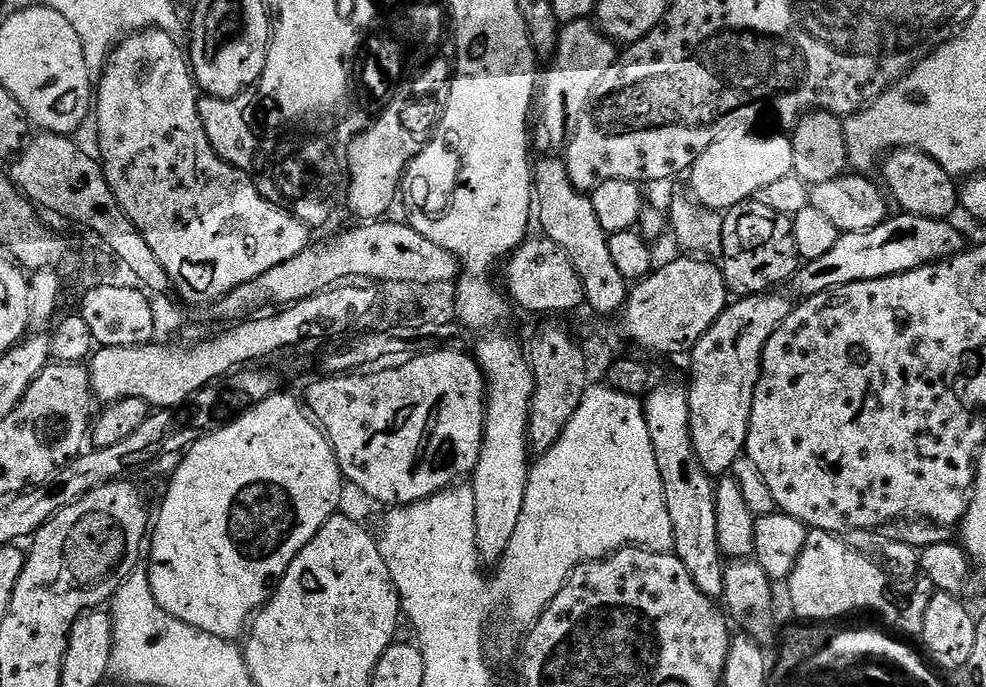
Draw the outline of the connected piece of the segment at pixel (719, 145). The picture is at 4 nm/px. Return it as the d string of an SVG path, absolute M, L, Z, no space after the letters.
M733 130L724 133L692 164L691 195L696 203L727 210L738 206L743 200L755 197L766 186L778 182L778 178L793 175L794 150L792 141L784 134L755 136L752 130Z

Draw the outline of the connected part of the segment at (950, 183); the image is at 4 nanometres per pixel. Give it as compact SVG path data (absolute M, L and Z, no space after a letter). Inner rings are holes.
M897 148L887 153L884 162L884 180L901 213L931 220L948 220L951 212L957 211L960 203L957 181L942 165L934 162L932 156L919 152L917 148Z

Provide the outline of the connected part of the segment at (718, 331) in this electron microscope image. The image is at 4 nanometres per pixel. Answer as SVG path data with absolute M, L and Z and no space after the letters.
M776 290L758 296L741 296L733 299L723 314L702 334L700 341L690 349L692 356L692 381L686 384L690 398L690 438L694 442L694 450L698 460L708 475L713 478L723 477L731 473L735 460L745 455L748 447L748 431L750 430L750 414L756 397L756 383L760 377L760 359L769 338L786 322L793 310L793 301L779 296Z

